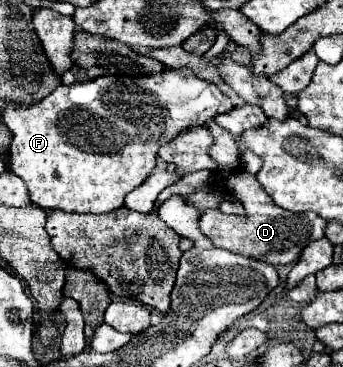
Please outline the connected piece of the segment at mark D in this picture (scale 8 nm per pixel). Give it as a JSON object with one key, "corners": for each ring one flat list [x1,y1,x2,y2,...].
{"corners":[[247,172,233,173,228,181,226,188,232,190,233,194,238,194,246,215,236,217,236,215,224,215,216,209,208,209,200,217,200,231,214,243,214,247,222,247,234,253,242,253,246,257,254,257,272,265,282,265,282,263,294,263,298,261,302,249,316,239,324,237,326,221,308,211,308,213,290,213,274,205,272,197,262,189,256,177]]}

